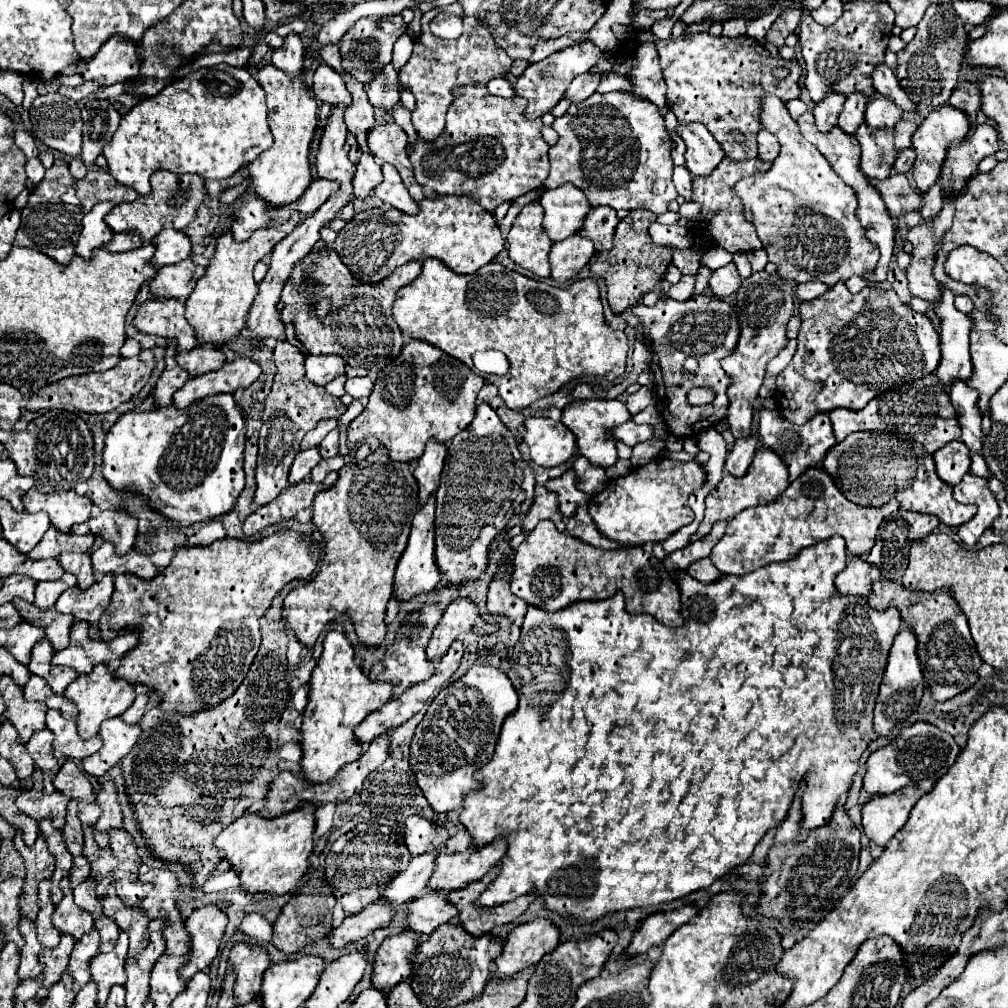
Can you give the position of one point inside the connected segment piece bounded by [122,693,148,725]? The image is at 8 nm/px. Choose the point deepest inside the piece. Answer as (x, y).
(134, 714)

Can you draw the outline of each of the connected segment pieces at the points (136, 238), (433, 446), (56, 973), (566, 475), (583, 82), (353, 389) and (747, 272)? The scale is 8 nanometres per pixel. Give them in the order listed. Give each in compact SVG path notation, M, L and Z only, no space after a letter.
M136 231L116 233L114 239L108 245L104 245L104 249L110 251L110 253L124 253L124 251L132 251L132 249L138 249L138 247L142 247L142 239Z
M428 441L424 455L418 459L418 465L414 469L414 477L418 483L418 501L424 505L432 493L436 493L440 483L440 473L444 467L446 447L438 441Z
M62 935L60 945L56 949L46 949L44 955L40 955L40 963L44 965L44 973L42 973L42 987L50 987L56 981L60 981L62 973L68 967L68 957L74 949L74 939L68 935Z
M572 469L564 471L560 477L550 479L544 483L544 487L558 495L558 509L562 515L570 517L574 515L576 507L584 504L589 499L588 495L576 487L576 473Z
M584 73L582 77L576 77L576 79L568 85L566 97L570 99L570 103L584 101L584 99L588 99L588 97L596 91L598 83L600 83L600 75L588 75L588 73Z
M354 377L354 379L346 381L346 393L354 399L366 401L370 391L372 391L372 381L368 377Z
M738 252L733 254L733 262L735 263L742 278L747 278L752 274L751 265L748 261L746 253Z

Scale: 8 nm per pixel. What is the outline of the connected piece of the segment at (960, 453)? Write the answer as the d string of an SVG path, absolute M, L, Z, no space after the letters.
M952 441L940 447L932 457L936 463L938 477L950 487L960 483L962 477L970 471L970 453L962 441Z

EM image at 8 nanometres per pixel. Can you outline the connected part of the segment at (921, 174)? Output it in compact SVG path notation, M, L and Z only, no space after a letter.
M950 105L934 109L922 121L922 125L912 135L912 145L914 145L914 151L918 155L916 163L914 163L914 169L912 169L912 177L914 177L914 185L920 193L926 193L936 183L936 179L940 177L940 169L944 165L944 159L946 159L946 153L948 153L950 145L960 143L966 137L968 131L970 131L970 121L968 121L966 113L962 113L960 109L954 109Z

